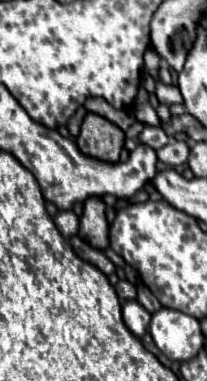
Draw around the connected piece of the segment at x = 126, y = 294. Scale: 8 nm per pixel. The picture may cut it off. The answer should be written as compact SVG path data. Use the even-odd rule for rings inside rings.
M119 280L119 284L115 286L115 290L117 290L119 300L133 300L133 298L137 296L137 294L135 294L135 286L129 284L127 280Z

